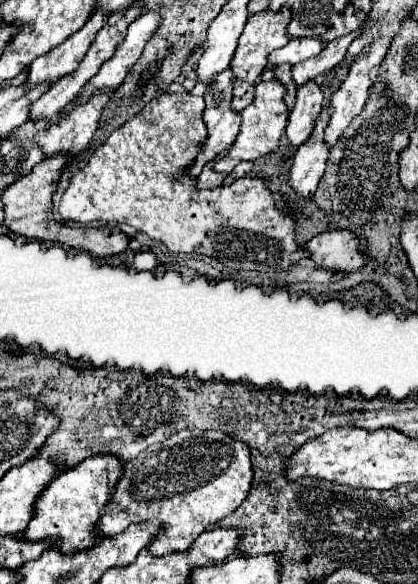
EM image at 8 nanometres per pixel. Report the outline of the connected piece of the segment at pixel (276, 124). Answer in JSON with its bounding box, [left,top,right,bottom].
[213,81,287,173]

